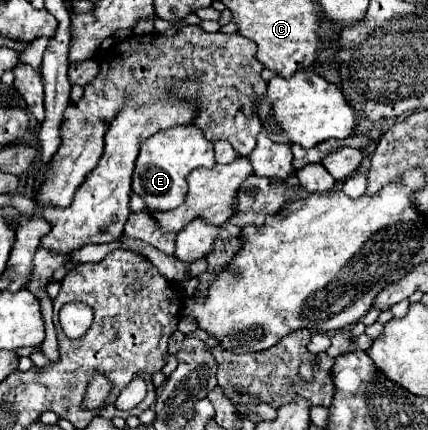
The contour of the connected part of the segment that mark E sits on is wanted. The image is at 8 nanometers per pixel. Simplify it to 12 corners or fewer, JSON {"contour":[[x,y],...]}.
{"contour":[[194,124],[142,142],[132,190],[148,210],[184,202],[216,160]]}

